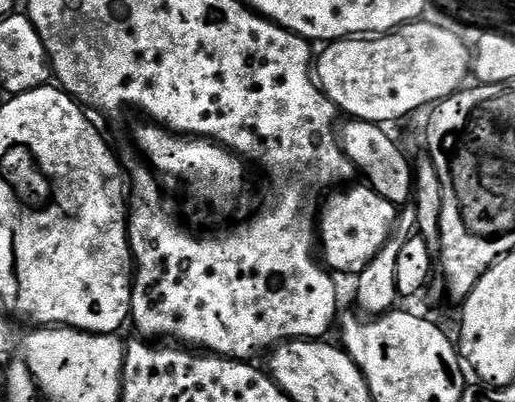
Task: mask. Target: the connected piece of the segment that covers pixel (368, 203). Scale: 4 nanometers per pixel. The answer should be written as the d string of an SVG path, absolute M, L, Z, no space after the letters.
M360 185L360 187L351 187L348 191L343 191L340 195L332 194L330 198L328 198L326 202L322 204L321 207L321 218L318 220L317 223L317 235L318 238L321 240L321 259L324 264L332 272L340 273L339 271L344 271L345 274L354 276L356 273L363 271L367 266L371 264L373 261L373 257L377 257L377 253L383 248L383 246L389 241L391 237L392 231L395 229L395 220L397 218L397 207L396 204L390 203L389 201L385 201L385 197L381 197L378 195L374 189L368 187L366 185Z

